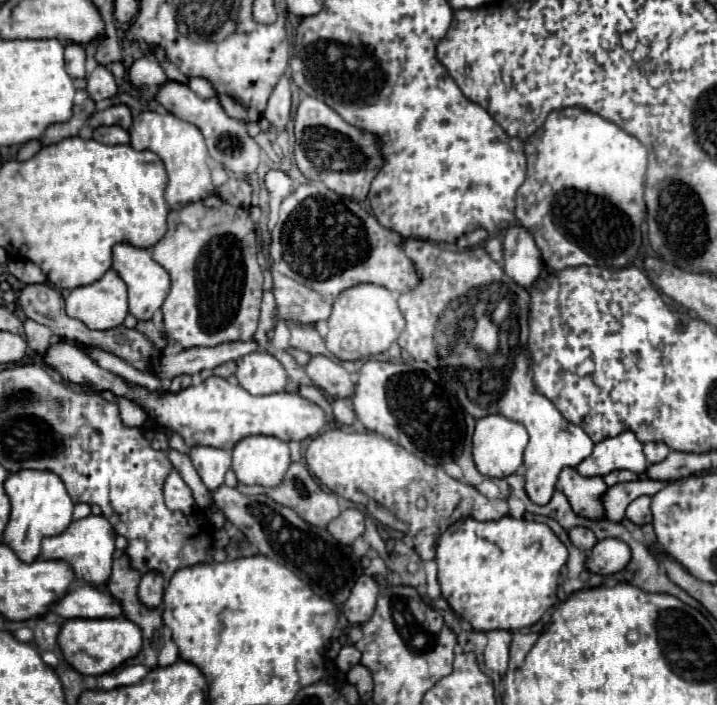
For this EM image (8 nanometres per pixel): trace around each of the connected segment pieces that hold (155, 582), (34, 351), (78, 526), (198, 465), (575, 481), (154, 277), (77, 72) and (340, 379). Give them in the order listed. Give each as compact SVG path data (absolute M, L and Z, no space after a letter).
M147 572L141 576L139 600L147 608L159 608L161 606L163 590L165 590L165 584L163 584L163 576L159 572Z
M25 320L25 336L27 336L29 356L41 356L41 352L45 352L45 348L49 348L49 342L53 338L53 334L47 326L37 324L33 320Z
M87 516L83 520L73 520L69 528L59 536L49 536L43 540L41 558L43 560L63 560L71 566L75 580L89 586L103 586L109 580L111 562L115 552L115 530L107 522L105 516Z
M195 446L189 452L191 462L201 476L203 484L215 492L225 484L225 472L231 468L231 452L223 448L209 448L209 446Z
M565 468L559 474L557 486L565 492L573 512L577 516L585 516L589 520L603 520L605 518L605 504L601 504L601 496L609 490L603 478L583 478L577 470Z
M115 244L113 246L113 270L125 280L129 290L129 312L137 320L151 320L153 314L161 308L163 300L169 294L169 274L161 268L149 254L149 250L135 248L131 244Z
M69 42L65 46L65 64L71 78L85 78L85 50L81 44Z
M313 356L305 368L307 376L319 386L331 400L351 398L353 388L357 388L353 376L335 360L327 356Z

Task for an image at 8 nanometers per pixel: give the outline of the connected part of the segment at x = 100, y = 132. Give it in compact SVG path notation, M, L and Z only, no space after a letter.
M101 126L93 130L93 138L101 144L127 144L129 132L121 126Z

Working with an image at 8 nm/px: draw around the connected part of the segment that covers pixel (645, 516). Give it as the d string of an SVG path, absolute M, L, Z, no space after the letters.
M639 496L637 500L633 500L629 506L627 506L627 518L637 524L637 526L645 526L645 524L651 524L651 510L649 510L649 504L651 504L651 498L649 496Z

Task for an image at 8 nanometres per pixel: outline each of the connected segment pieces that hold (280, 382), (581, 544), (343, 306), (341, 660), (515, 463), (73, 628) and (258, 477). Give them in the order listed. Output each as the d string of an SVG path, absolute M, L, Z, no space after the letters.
M251 352L237 360L237 382L251 394L275 394L283 392L287 374L281 362L269 352Z
M585 526L571 528L571 530L569 530L569 538L571 538L571 542L573 542L579 550L591 550L591 548L595 546L595 542L597 542L595 534L593 534L589 528L585 528Z
M355 284L337 296L333 312L327 320L327 350L339 360L361 360L385 352L405 328L405 320L397 308L397 298L383 286Z
M347 644L341 648L339 656L337 656L337 668L341 672L349 672L353 666L357 666L361 660L361 652L353 646L353 644Z
M501 414L479 418L473 434L473 460L477 470L487 478L505 478L515 474L523 464L523 452L525 452L527 440L529 436L523 424L507 420Z
M103 618L103 620L67 620L59 632L59 648L65 656L65 662L71 664L77 672L87 676L101 676L119 668L125 660L135 658L141 650L141 630L131 620Z
M249 436L233 448L233 472L241 484L275 488L289 470L289 446L273 436Z

